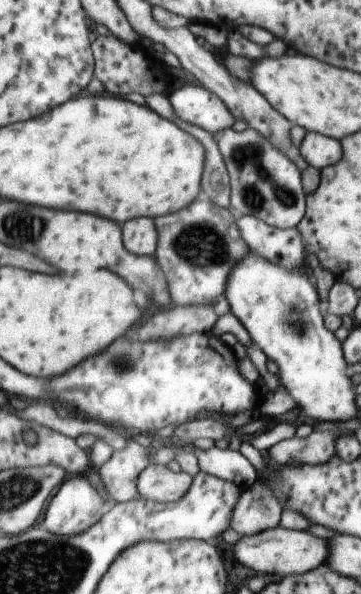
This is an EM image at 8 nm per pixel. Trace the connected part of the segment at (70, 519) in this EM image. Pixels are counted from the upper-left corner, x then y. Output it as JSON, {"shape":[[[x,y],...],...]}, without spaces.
{"shape":[[[77,476],[62,484],[52,497],[41,525],[49,531],[65,536],[79,536],[91,530],[95,524],[99,524],[105,518],[107,512],[107,500],[105,496],[95,488],[95,484],[87,478]]]}

